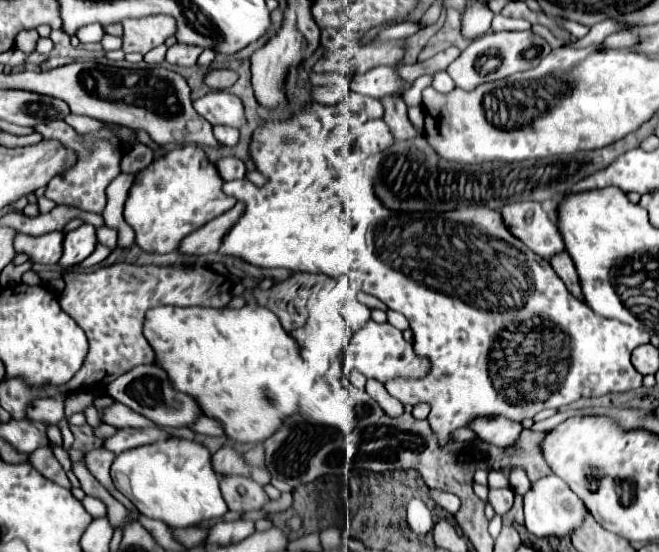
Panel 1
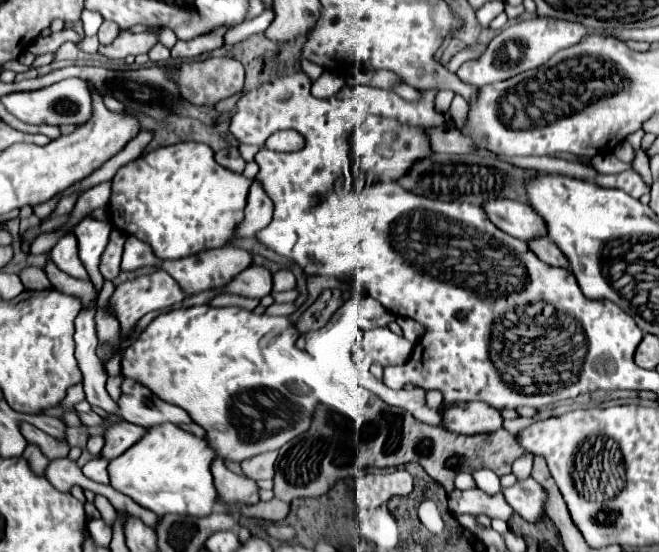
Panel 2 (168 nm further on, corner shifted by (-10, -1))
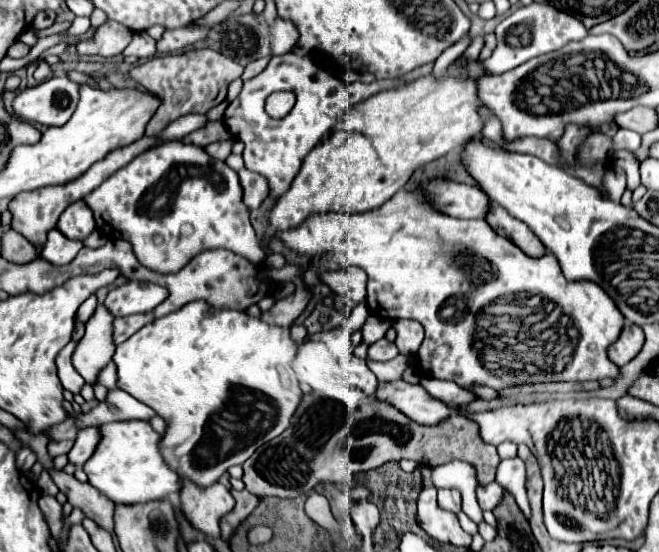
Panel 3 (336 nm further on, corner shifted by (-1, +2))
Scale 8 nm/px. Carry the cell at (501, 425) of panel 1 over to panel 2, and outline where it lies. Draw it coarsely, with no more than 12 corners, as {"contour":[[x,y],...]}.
{"contour":[[487,403],[443,409],[445,429],[477,435],[503,429]]}

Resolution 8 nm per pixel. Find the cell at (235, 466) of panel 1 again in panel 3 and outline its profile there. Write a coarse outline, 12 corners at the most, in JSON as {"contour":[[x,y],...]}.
{"contour":[[182,482],[180,510],[204,536],[220,536],[234,508],[226,486]]}

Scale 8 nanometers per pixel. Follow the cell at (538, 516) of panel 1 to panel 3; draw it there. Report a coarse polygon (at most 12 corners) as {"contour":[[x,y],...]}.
{"contour":[[498,482],[478,486],[482,510],[494,510],[502,500]]}

